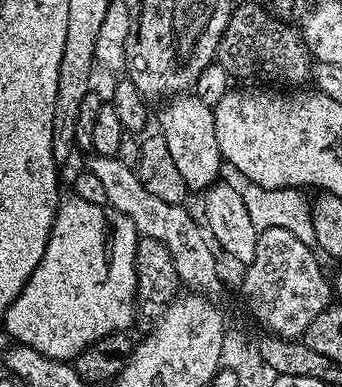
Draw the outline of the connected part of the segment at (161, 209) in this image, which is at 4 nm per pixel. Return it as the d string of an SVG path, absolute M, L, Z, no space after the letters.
M98 154L90 159L87 168L95 172L95 176L99 176L99 181L107 192L108 205L114 210L123 212L123 216L127 216L131 224L135 224L138 235L159 240L159 244L163 244L167 252L171 252L175 260L175 272L181 277L182 283L193 292L210 292L209 290L219 289L221 278L217 275L218 255L206 231L202 229L199 222L197 227L196 220L185 211L186 207L167 204L167 200L159 200L159 196L147 192L147 188L143 188L139 180L136 169L123 164L120 158L108 158Z

